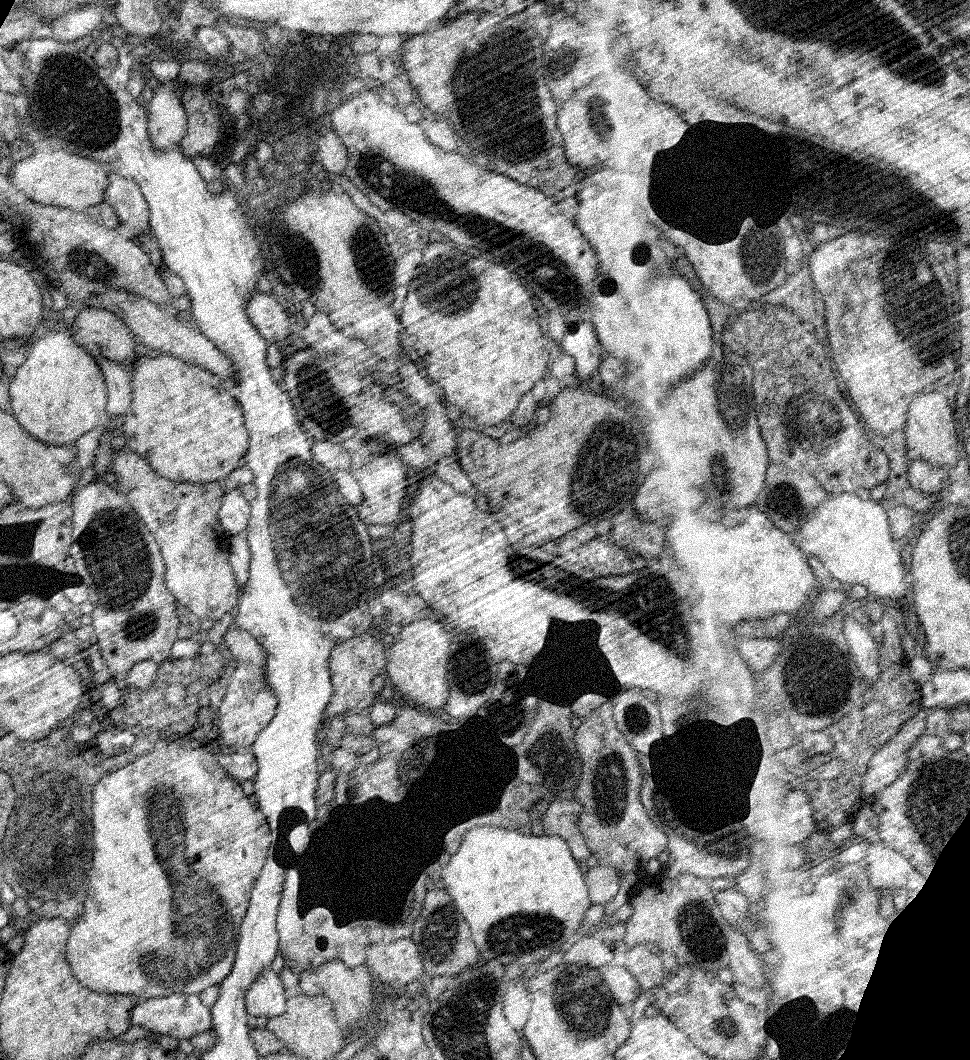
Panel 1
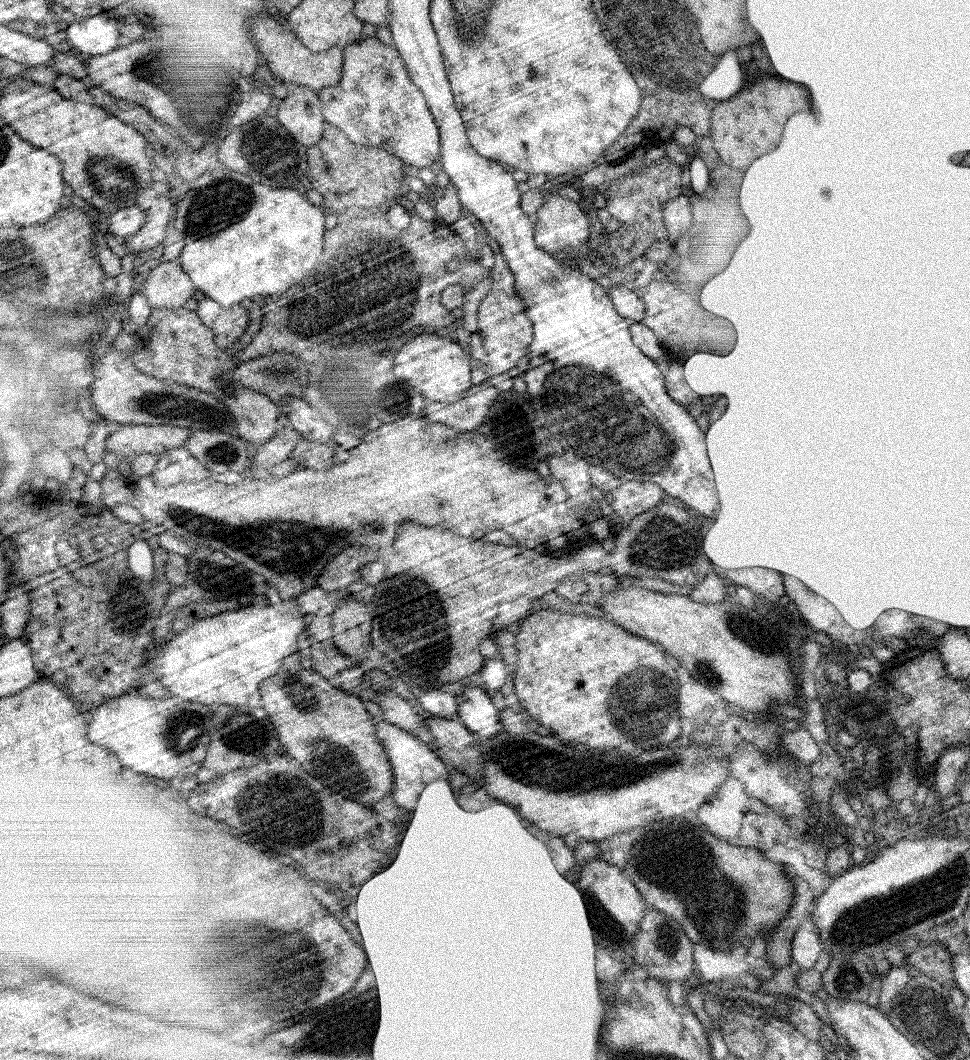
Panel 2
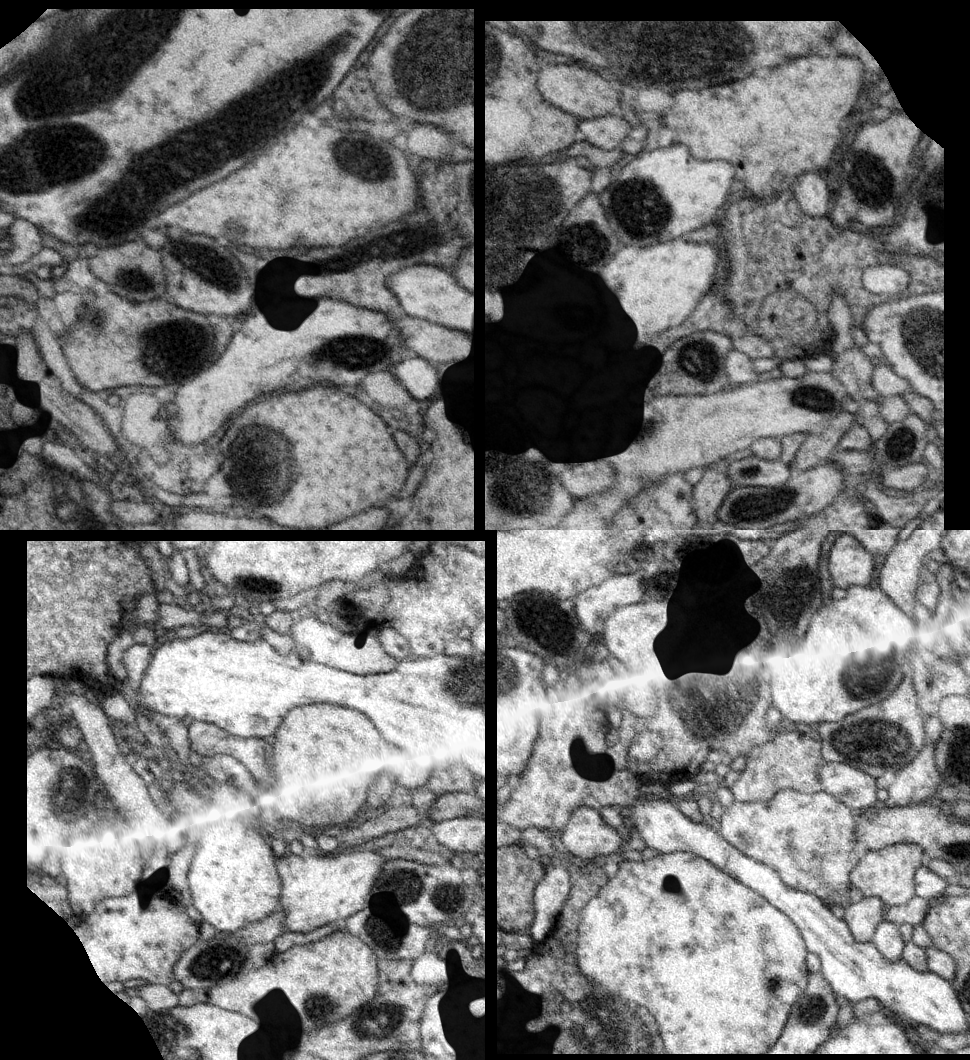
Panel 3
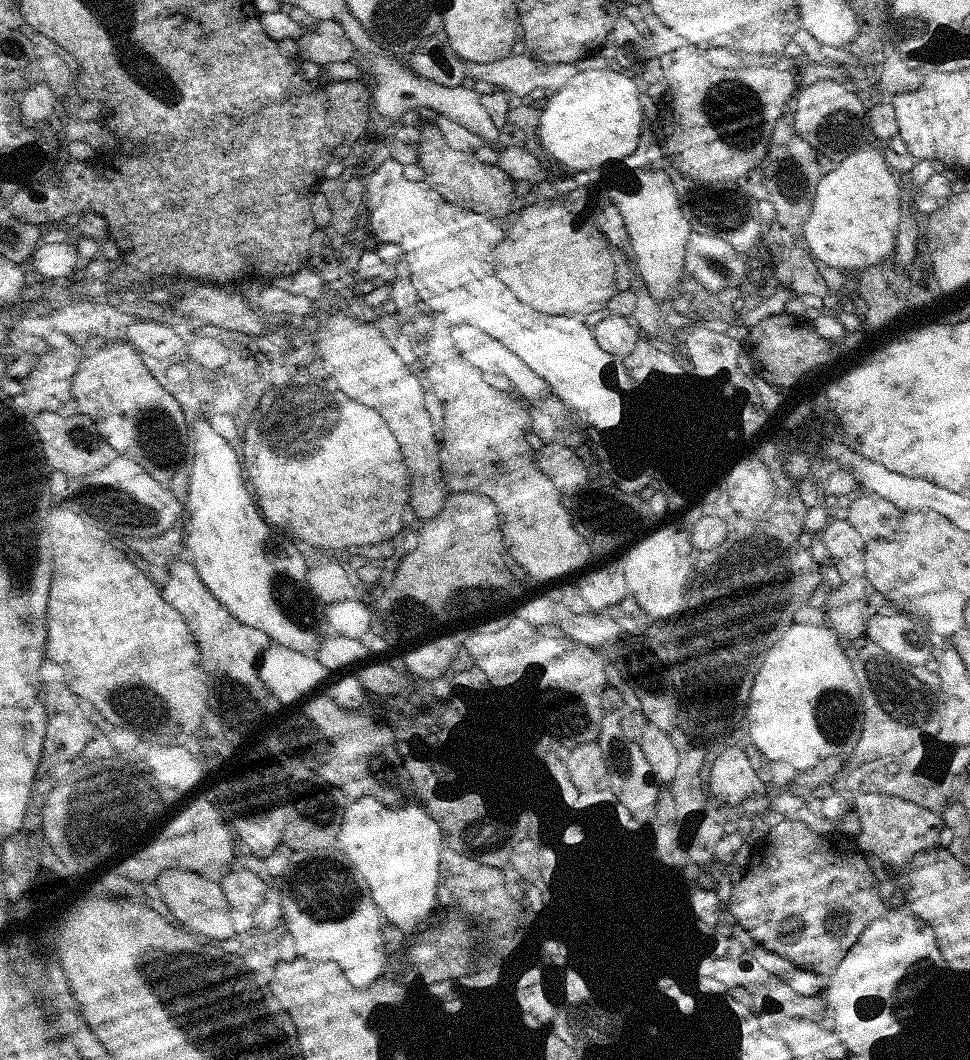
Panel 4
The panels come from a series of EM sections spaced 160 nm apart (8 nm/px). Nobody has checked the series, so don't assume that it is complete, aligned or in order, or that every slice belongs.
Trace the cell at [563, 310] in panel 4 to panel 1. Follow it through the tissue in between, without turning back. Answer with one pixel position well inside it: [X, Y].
[185, 421]

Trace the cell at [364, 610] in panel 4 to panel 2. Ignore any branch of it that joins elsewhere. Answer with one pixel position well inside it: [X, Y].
[475, 711]

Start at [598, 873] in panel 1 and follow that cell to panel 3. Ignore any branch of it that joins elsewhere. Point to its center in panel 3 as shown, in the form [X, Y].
[899, 576]

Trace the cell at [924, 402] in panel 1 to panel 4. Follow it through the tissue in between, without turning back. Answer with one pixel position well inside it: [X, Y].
[200, 906]

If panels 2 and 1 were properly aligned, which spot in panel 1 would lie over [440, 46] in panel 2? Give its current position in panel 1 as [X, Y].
[241, 941]

